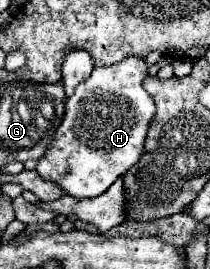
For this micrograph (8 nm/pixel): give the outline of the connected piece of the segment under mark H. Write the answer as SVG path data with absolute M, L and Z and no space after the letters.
M132 57L110 67L96 67L92 75L80 87L76 87L74 95L66 101L66 115L62 119L62 125L58 127L48 147L48 153L44 153L36 165L38 175L46 181L60 185L66 195L76 199L86 199L104 193L120 175L124 175L124 171L128 171L128 167L136 165L144 151L144 137L148 123L156 111L152 97L142 87L146 75L148 67L144 59L132 59Z

